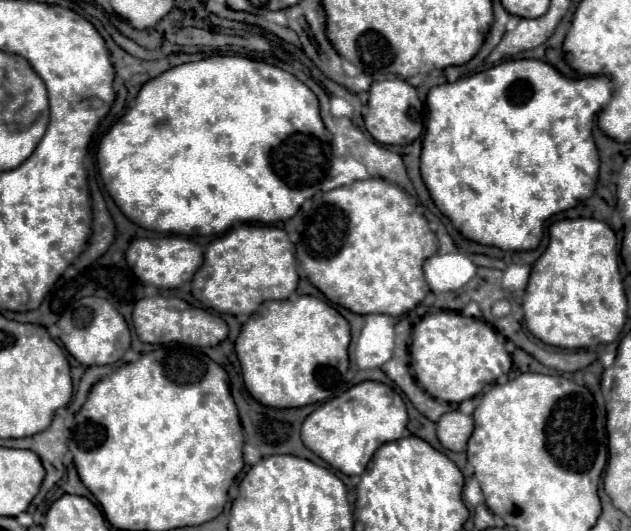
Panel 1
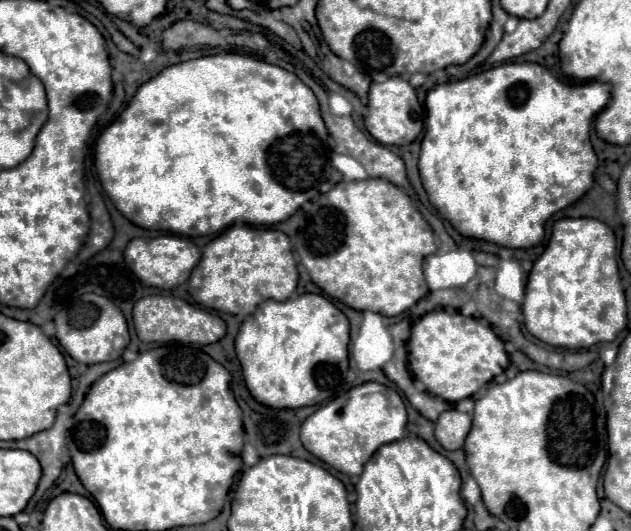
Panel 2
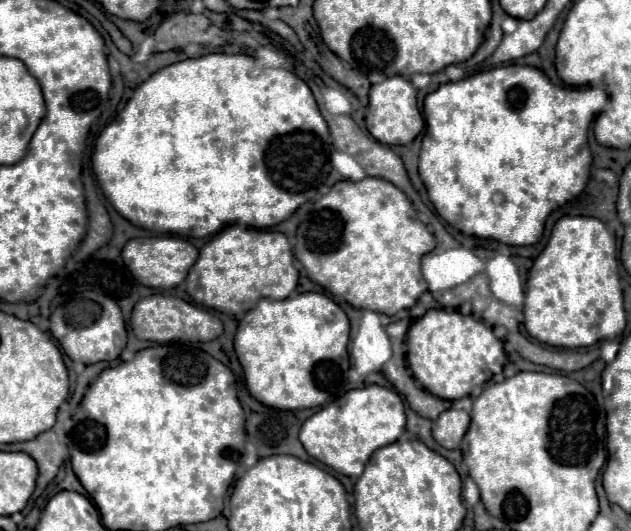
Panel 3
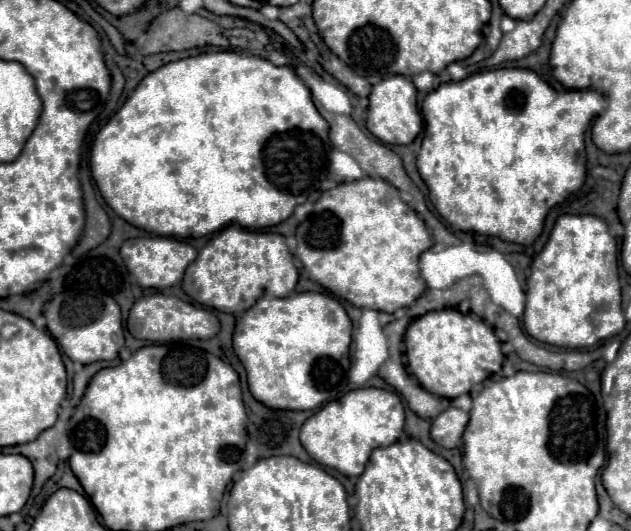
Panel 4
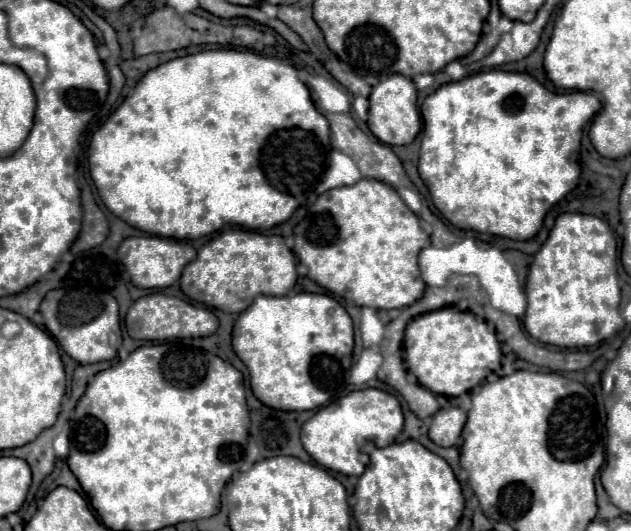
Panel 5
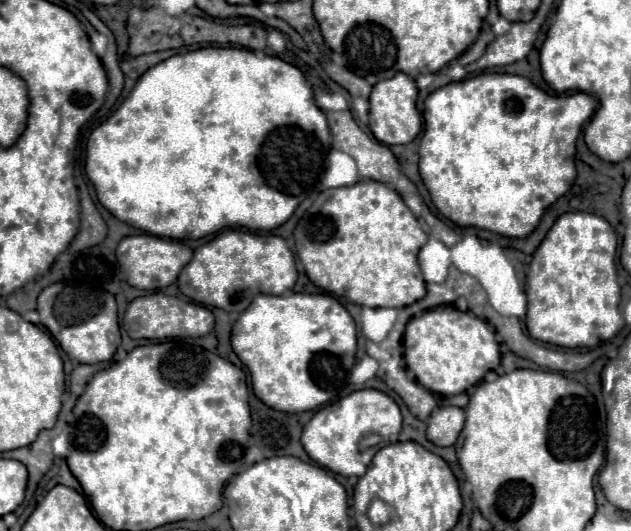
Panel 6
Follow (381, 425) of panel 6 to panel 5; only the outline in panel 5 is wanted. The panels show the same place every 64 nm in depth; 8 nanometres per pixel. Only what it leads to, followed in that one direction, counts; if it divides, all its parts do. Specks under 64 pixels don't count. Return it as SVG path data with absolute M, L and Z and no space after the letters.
M366 388L350 392L344 398L320 408L310 420L304 422L300 440L304 444L304 450L320 466L346 476L360 476L370 460L370 456L360 448L366 442L374 442L376 448L392 444L402 432L402 422L404 416L396 396L378 388Z

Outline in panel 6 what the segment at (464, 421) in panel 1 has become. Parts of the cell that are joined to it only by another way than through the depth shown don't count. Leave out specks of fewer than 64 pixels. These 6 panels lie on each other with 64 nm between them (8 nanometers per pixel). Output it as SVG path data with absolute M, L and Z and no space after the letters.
M440 406L428 418L426 438L436 446L452 446L464 426L464 410L456 406Z

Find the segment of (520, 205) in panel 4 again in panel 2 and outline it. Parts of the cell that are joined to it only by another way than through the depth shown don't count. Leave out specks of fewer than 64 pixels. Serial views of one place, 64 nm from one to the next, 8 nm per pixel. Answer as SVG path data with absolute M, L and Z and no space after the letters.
M508 62L486 72L468 76L458 82L446 82L432 88L426 96L426 118L424 120L425 132L421 142L418 169L424 190L428 192L428 200L438 210L442 218L446 218L462 236L488 240L506 248L530 248L540 244L544 234L544 222L558 210L576 202L582 194L586 194L594 184L594 170L598 166L598 158L590 144L590 124L594 116L608 104L610 100L610 86L604 82L580 82L580 84L564 84L554 78L546 68L538 64L516 64Z

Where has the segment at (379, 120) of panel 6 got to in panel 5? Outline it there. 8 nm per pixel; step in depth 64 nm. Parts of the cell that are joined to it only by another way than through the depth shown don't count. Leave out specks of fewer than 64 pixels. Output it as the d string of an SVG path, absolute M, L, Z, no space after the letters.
M394 74L372 88L370 94L370 110L368 110L368 128L370 132L384 144L410 144L422 128L422 118L416 108L416 86L412 78Z

